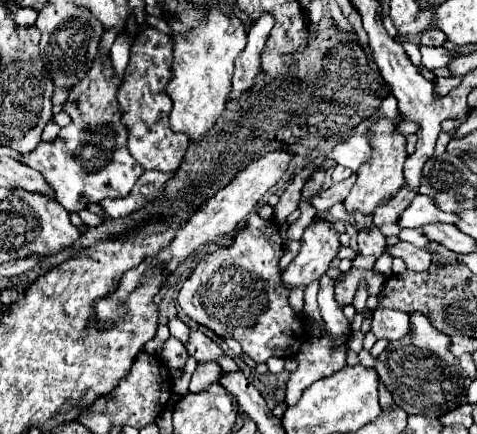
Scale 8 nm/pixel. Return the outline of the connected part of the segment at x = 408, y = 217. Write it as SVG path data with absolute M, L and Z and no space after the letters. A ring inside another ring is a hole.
M413 197L411 205L399 217L399 227L421 227L427 223L455 223L459 217L455 213L439 211L429 197Z

